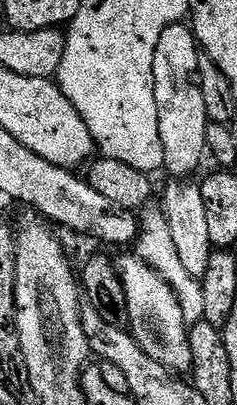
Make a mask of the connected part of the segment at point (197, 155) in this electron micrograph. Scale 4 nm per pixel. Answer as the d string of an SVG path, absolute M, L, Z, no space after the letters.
M179 23L168 27L164 31L164 35L160 35L160 43L156 43L156 59L152 63L152 75L154 76L154 90L156 91L156 111L160 119L160 143L164 143L164 169L165 172L170 172L169 175L174 179L190 179L195 175L194 172L202 165L202 160L207 160L208 154L206 151L206 135L208 132L208 122L206 112L204 111L204 95L198 86L198 58L200 56L200 46L197 39L194 37L193 28L189 24Z

